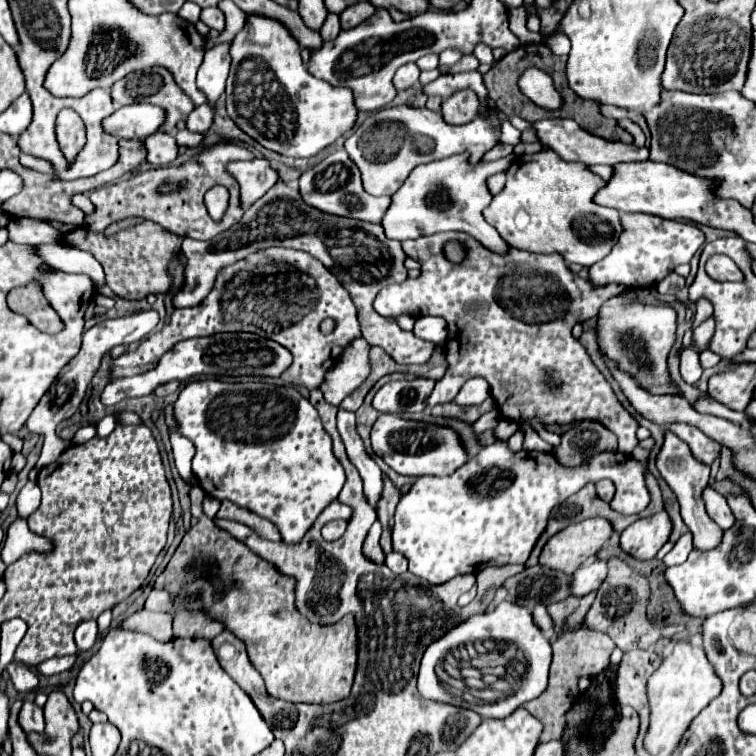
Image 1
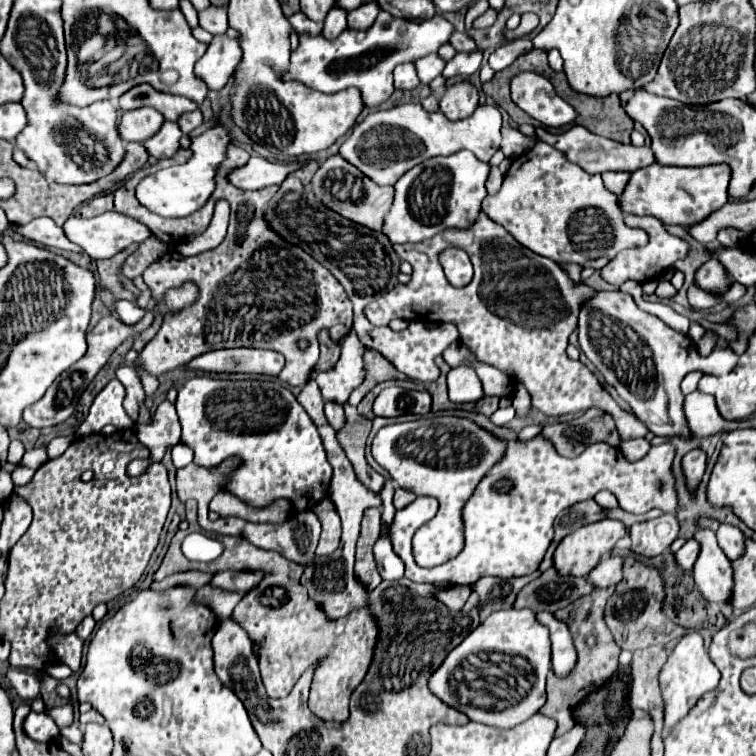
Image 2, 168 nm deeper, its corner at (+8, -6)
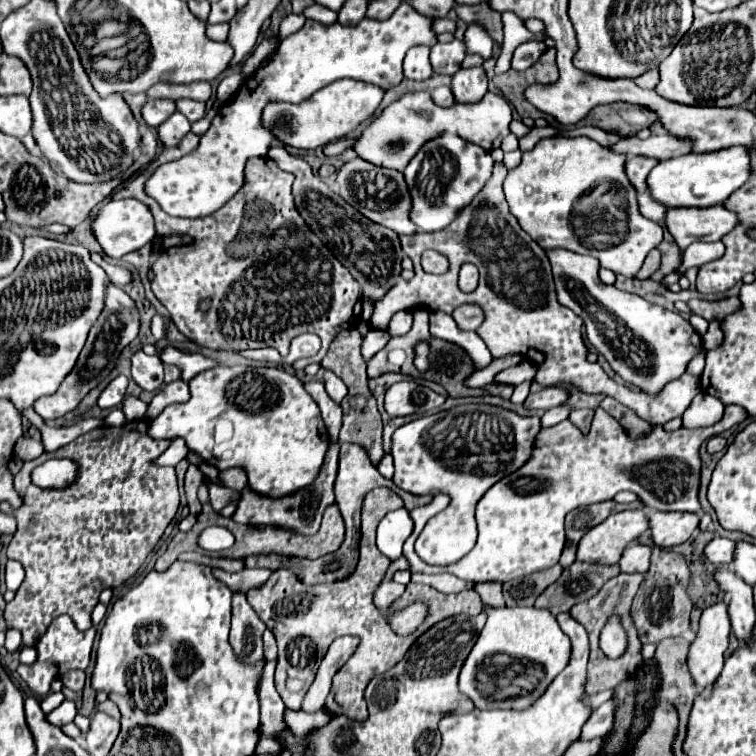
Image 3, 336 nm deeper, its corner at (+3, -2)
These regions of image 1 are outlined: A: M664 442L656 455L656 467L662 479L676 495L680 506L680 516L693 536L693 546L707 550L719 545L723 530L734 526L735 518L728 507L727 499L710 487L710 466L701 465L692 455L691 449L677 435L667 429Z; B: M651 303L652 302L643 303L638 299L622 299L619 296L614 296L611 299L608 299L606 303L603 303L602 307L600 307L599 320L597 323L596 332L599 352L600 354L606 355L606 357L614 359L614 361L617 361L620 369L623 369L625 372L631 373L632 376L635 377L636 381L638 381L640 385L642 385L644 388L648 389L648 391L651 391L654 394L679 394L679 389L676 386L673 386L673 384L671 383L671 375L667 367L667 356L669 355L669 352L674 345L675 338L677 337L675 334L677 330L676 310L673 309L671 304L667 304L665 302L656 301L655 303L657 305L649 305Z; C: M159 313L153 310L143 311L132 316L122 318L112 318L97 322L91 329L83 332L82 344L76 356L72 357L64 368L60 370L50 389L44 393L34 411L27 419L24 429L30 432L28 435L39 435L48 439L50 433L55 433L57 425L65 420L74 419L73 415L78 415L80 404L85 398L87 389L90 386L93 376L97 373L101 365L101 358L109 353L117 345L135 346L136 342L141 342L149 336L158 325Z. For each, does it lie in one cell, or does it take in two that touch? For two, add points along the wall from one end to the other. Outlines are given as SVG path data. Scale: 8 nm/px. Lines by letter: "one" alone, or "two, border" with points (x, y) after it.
A: two, border (707, 485), (700, 491), (700, 499), (705, 512), (723, 529)
B: one
C: one

